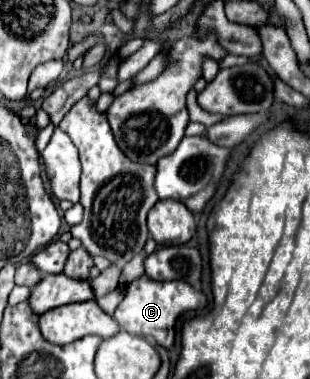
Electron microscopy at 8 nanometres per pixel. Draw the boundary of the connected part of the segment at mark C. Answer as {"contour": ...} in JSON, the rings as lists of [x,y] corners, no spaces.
{"contour":[[[142,275],[128,285],[122,303],[114,311],[114,319],[120,323],[124,331],[132,335],[152,337],[160,347],[172,349],[178,317],[186,311],[202,309],[206,307],[206,303],[206,295],[184,281],[152,281],[148,275]]]}

